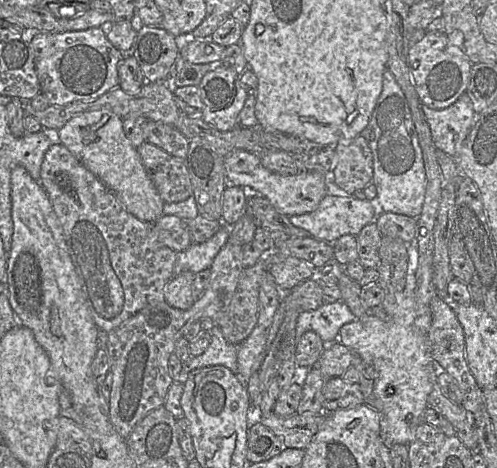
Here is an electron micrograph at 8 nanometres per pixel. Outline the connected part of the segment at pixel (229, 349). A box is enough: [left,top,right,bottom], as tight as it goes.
[181,325,238,384]

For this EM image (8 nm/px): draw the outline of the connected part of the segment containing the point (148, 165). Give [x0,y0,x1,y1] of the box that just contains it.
[137,141,192,203]

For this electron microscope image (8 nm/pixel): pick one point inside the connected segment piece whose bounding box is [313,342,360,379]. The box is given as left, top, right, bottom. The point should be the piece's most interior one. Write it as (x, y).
(336, 358)

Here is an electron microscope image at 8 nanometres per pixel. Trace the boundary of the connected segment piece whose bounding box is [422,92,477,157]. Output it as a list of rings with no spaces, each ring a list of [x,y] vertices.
[[[465,92],[451,106],[436,110],[423,104],[434,145],[451,157],[455,157],[473,128],[477,117],[471,97]]]

